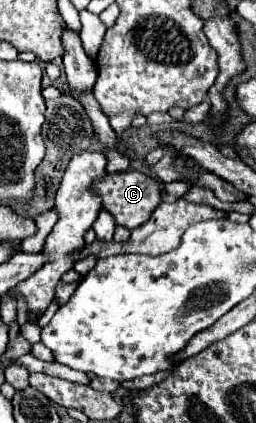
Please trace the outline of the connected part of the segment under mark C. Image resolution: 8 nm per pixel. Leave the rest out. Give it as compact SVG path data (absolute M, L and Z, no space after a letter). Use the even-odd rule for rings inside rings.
M121 172L121 174L107 174L105 180L99 180L95 192L103 198L103 208L115 218L119 226L137 228L149 220L151 212L161 204L161 186L157 180L145 176L143 172Z

